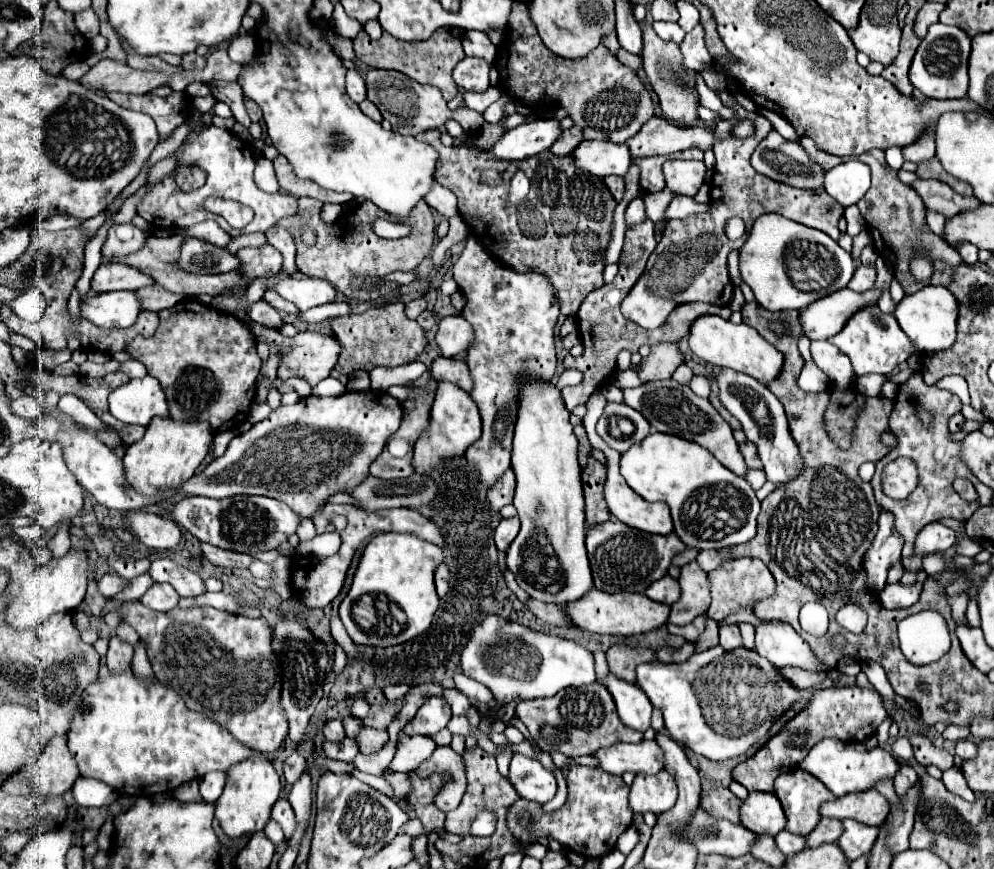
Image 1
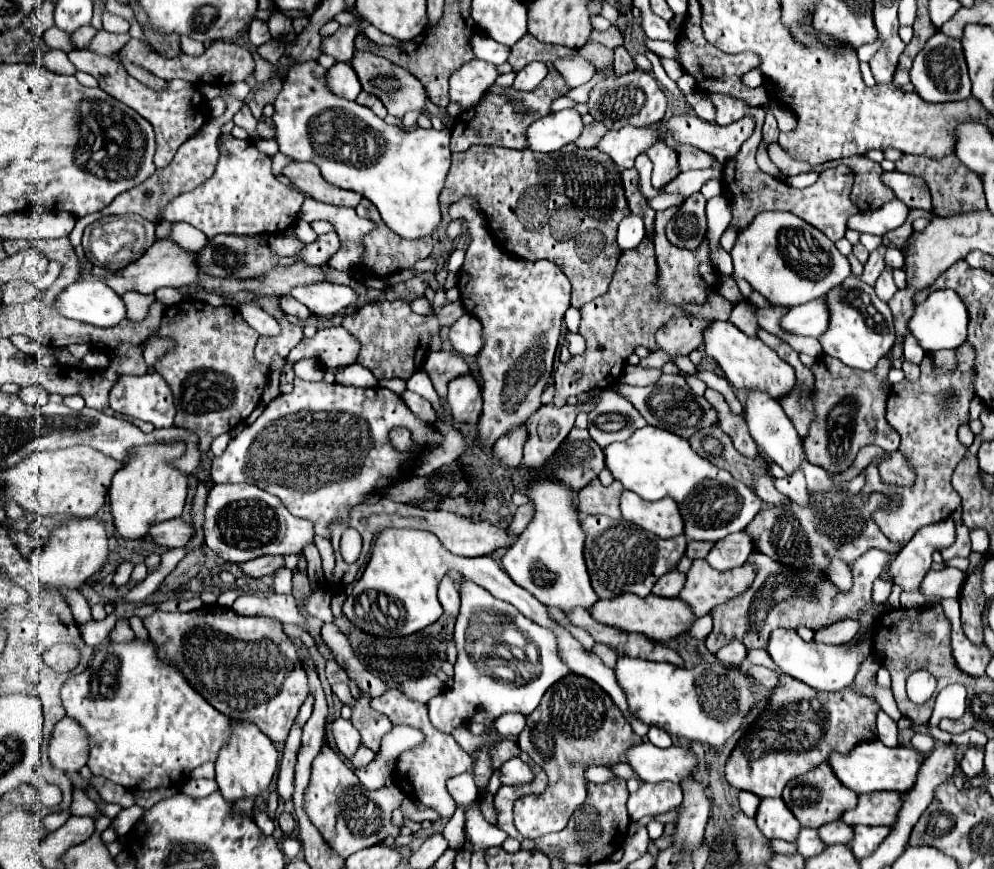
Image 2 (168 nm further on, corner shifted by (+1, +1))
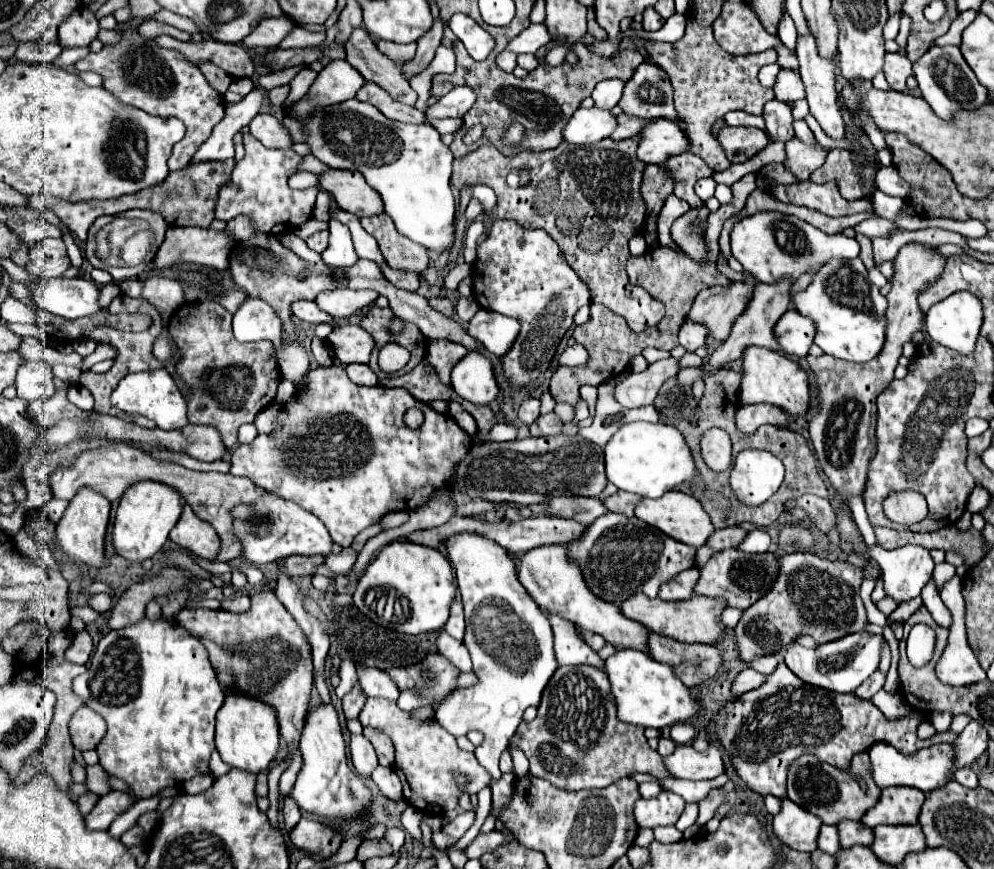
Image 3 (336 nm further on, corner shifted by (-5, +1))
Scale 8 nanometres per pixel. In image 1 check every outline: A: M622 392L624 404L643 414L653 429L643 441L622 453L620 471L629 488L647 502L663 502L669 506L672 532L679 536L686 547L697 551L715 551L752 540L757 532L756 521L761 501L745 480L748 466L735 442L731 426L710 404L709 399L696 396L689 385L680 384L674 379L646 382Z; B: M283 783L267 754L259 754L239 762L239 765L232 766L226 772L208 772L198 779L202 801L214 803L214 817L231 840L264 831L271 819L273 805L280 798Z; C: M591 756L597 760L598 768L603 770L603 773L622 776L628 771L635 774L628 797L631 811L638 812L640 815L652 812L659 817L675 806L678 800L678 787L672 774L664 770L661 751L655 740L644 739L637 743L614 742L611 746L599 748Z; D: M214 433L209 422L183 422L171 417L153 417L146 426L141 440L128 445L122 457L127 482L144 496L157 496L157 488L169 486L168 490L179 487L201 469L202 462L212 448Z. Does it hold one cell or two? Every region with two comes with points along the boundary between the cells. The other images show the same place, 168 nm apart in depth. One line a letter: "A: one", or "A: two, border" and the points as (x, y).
A: two, border (653, 430), (673, 433), (703, 445), (719, 461), (743, 477)
B: two, border (226, 772), (224, 788), (214, 803)
C: two, border (663, 769), (661, 768), (656, 773), (640, 772), (635, 775)
D: one

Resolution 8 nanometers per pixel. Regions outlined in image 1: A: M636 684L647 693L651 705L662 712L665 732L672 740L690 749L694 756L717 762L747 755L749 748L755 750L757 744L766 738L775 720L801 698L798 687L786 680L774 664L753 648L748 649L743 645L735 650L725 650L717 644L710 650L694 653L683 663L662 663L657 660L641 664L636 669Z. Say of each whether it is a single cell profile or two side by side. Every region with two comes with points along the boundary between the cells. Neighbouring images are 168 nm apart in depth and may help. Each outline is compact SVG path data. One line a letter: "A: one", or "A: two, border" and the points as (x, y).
A: one

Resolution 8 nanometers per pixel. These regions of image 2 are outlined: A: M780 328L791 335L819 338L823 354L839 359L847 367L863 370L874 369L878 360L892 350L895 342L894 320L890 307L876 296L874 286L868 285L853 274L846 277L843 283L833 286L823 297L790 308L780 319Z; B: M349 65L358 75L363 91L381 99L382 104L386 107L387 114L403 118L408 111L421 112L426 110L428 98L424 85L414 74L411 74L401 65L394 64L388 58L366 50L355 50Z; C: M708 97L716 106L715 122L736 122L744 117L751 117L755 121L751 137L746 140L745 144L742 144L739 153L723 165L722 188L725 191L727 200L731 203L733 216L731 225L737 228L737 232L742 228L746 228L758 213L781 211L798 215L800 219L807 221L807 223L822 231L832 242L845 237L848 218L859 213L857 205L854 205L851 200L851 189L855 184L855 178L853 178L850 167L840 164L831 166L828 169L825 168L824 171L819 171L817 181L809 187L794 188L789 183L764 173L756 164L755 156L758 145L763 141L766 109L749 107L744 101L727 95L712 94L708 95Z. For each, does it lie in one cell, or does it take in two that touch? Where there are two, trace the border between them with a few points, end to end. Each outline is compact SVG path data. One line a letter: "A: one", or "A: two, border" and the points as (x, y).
A: two, border (823, 297), (828, 309), (828, 321), (826, 328), (819, 337)
B: one
C: one

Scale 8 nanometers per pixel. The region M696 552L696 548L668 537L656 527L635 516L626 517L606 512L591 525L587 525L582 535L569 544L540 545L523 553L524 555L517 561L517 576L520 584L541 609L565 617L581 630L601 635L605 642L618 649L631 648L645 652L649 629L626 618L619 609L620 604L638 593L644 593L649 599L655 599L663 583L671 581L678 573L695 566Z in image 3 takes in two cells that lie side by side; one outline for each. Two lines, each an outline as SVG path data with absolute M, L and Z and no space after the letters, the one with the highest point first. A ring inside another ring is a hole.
M611 512L595 519L578 539L569 542L569 554L580 564L585 584L600 600L617 606L638 593L655 599L663 583L695 566L696 552L635 516Z
M569 544L540 545L523 554L517 561L518 581L541 609L565 617L581 630L601 635L605 642L618 649L631 648L643 652L647 650L649 629L626 618L619 606L600 600L600 597L588 588L580 564L569 554Z

